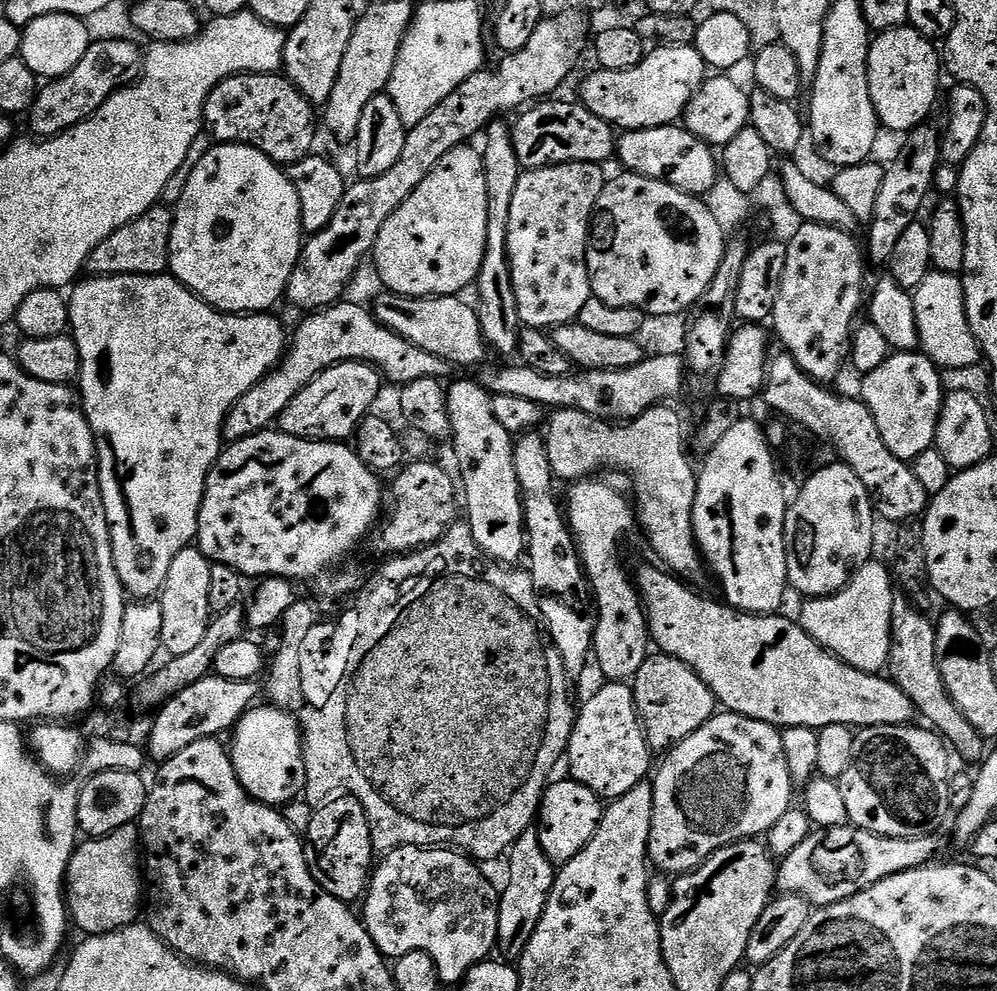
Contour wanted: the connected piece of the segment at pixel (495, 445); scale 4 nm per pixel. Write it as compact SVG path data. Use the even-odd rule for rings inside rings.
M472 378L455 380L446 388L452 427L450 445L460 463L462 508L468 511L466 522L478 546L500 552L503 557L510 557L519 565L526 552L526 533L524 497L520 494L518 474L514 470L514 437L500 425L498 418L494 418L491 392Z

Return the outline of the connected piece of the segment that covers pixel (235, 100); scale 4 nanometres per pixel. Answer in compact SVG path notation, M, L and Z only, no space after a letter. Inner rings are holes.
M283 74L231 76L210 94L204 107L204 128L213 141L224 146L249 144L275 164L291 166L313 155L318 112Z

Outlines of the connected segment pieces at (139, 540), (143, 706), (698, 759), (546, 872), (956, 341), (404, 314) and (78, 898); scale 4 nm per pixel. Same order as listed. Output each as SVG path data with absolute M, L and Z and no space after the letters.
M171 274L92 276L87 279L81 279L71 289L72 296L70 292L67 297L70 335L75 340L80 355L78 395L84 406L86 418L90 422L90 430L96 439L96 458L100 461L102 502L108 519L108 533L112 539L112 557L114 566L118 570L118 578L129 597L152 598L163 588L166 574L170 574L170 566L174 558L178 558L178 554L182 554L182 550L195 541L208 471L221 454L224 419L228 416L228 411L234 406L234 402L238 402L238 398L242 398L242 394L246 394L246 390L250 390L250 386L258 383L283 360L290 343L290 336L275 315L222 312L219 308L214 308L201 300L196 293L191 292Z
M243 603L235 604L234 606L230 606L230 610L213 615L212 622L206 630L206 638L202 638L202 643L196 649L190 650L190 654L171 657L167 661L169 664L162 665L163 663L161 663L155 671L145 675L135 685L137 688L133 692L131 689L130 704L132 700L133 706L138 710L136 711L137 713L155 713L170 697L177 696L182 690L186 690L186 686L194 686L194 682L198 682L204 676L209 675L215 669L216 659L222 649L225 646L230 646L230 642L238 642L245 639L245 636L246 608Z
M724 710L671 749L661 759L665 759L661 764L659 761L651 781L654 814L648 839L649 861L655 867L657 864L661 873L679 878L686 872L694 871L703 860L710 858L727 844L763 837L766 832L764 816L782 816L794 804L794 785L790 778L790 766L786 766L786 750L779 747L779 735L769 725L761 720L751 720L736 712Z
M539 831L523 832L512 844L507 853L508 881L502 884L499 893L498 932L496 943L498 952L508 962L518 962L530 946L530 938L534 938L534 930L538 930L538 922L542 922L542 914L546 910L546 902L550 902L550 894L554 890L557 865L546 858L546 850L542 850Z
M931 271L912 292L914 318L920 335L923 355L932 361L937 369L972 368L981 363L980 344L968 325L964 309L964 281L951 272Z
M384 290L370 305L370 311L382 326L394 330L402 338L414 342L422 350L430 350L430 354L438 354L438 358L446 358L453 366L460 364L468 368L471 364L480 366L485 363L486 345L480 313L466 301L454 296L399 296L396 292Z
M136 824L122 826L108 836L85 839L76 848L69 860L66 901L71 923L88 936L117 932L141 919L142 845Z

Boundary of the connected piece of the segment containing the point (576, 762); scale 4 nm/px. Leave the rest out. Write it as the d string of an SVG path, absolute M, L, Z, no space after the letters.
M608 682L603 685L605 688L600 688L588 701L583 705L582 703L578 708L578 715L576 717L576 725L572 728L572 737L568 739L568 751L566 753L566 765L570 771L571 779L579 782L582 786L586 786L590 790L594 790L594 794L599 796L601 801L611 802L618 799L622 794L626 794L626 790L634 790L634 786L645 783L649 779L650 773L654 768L654 753L648 746L648 739L644 737L644 728L640 724L640 716L632 716L632 711L636 708L634 700L628 700L628 695L632 693L631 687L624 682Z

